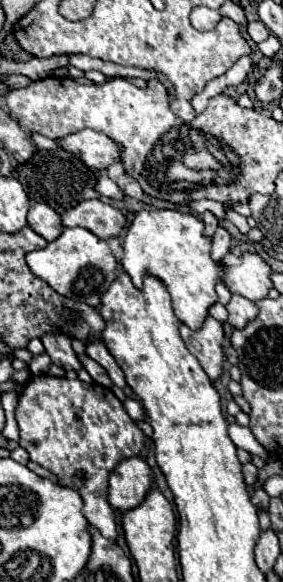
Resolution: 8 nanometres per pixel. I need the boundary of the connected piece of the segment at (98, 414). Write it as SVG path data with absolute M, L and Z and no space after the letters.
M49 374L41 376L31 376L29 382L25 384L23 394L19 396L17 404L17 424L21 430L21 440L19 446L23 446L31 462L43 466L45 470L53 472L63 486L69 486L77 490L83 498L83 516L87 522L97 528L105 538L115 540L117 538L117 522L115 522L115 510L109 504L109 474L115 470L115 466L131 456L139 456L143 444L145 444L145 434L137 426L135 420L129 418L123 402L105 386L85 384L81 380L67 380L67 378L55 378Z

